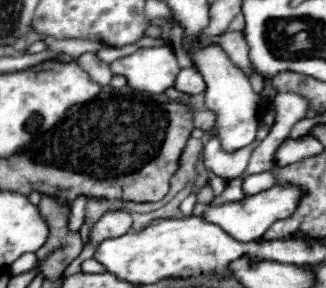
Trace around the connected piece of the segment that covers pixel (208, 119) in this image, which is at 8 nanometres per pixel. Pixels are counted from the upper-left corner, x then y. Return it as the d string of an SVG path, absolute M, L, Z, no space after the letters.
M201 110L195 114L195 128L215 134L217 132L217 116L211 110Z

